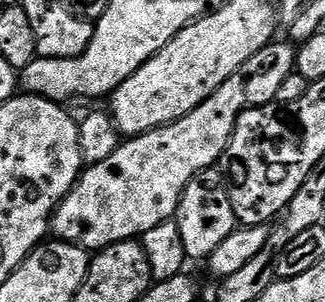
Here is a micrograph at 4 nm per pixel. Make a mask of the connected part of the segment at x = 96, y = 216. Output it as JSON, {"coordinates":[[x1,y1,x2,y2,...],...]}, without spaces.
{"coordinates":[[275,41,269,43,252,61,248,61,212,97,208,97,192,113,180,117,174,123,156,128,143,135,127,138,118,146,116,153,108,157,108,161,89,164,78,176,78,181,64,197,64,201,50,220,50,230,55,240,71,243,86,248,87,252,97,253,108,245,119,243,125,239,138,239,148,233,148,229,156,229,156,225,171,222,178,214,178,206,182,200,184,189,192,177,202,171,211,170,214,163,225,156,234,130,238,128,238,118,252,107,263,107,275,102,280,93,280,84,296,71,296,47,293,42]]}

